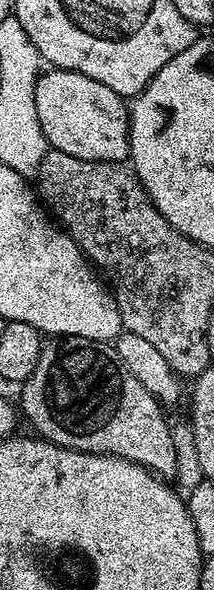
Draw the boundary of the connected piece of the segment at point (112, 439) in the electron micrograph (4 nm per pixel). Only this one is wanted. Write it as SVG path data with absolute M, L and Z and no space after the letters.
M65 338L52 340L38 356L38 368L22 384L19 409L28 417L35 433L45 442L52 442L64 450L77 450L87 454L113 454L136 462L157 476L176 473L172 426L164 419L165 411L146 388L142 388L130 368L122 364L118 352L107 342L95 342L93 338Z

